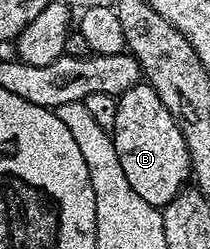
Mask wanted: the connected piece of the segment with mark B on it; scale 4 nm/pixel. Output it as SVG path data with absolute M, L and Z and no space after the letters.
M140 81L133 89L118 96L118 101L113 138L121 170L125 172L130 187L137 192L137 197L162 209L184 190L186 183L183 182L192 178L189 149L181 129L146 81Z

